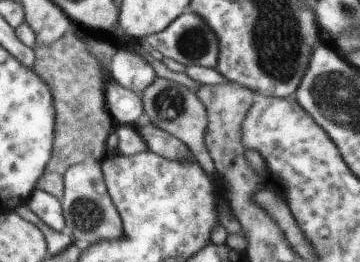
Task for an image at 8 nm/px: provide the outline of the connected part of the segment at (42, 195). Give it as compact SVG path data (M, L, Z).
M34 189L33 194L26 199L25 203L30 212L35 213L47 228L55 232L61 232L64 226L64 218L58 199L45 191Z

